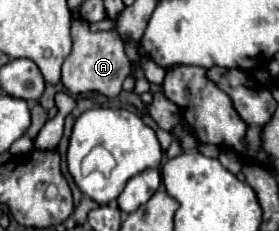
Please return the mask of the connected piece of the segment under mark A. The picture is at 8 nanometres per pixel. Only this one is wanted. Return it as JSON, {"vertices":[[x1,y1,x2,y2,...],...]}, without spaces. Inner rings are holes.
{"vertices":[[75,18,71,22,73,50,63,62,61,82,71,94,83,92,101,92,105,96,117,96,121,92,123,80,131,74,131,62,125,54,123,40,117,30,109,32,91,32,89,22,83,18]]}

